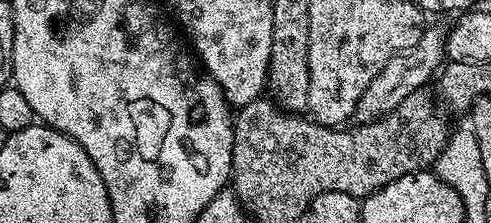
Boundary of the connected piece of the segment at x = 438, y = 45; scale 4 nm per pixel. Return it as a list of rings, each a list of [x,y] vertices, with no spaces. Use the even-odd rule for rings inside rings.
[[[427,25],[423,29],[420,40],[416,40],[416,44],[412,44],[412,48],[408,48],[403,54],[392,56],[392,60],[388,60],[388,64],[378,73],[376,80],[368,84],[364,96],[360,96],[360,104],[356,108],[353,121],[358,124],[374,122],[380,116],[392,112],[396,104],[408,100],[412,92],[423,89],[427,85],[426,81],[430,77],[431,81],[439,73],[445,58],[446,30],[443,27]]]

